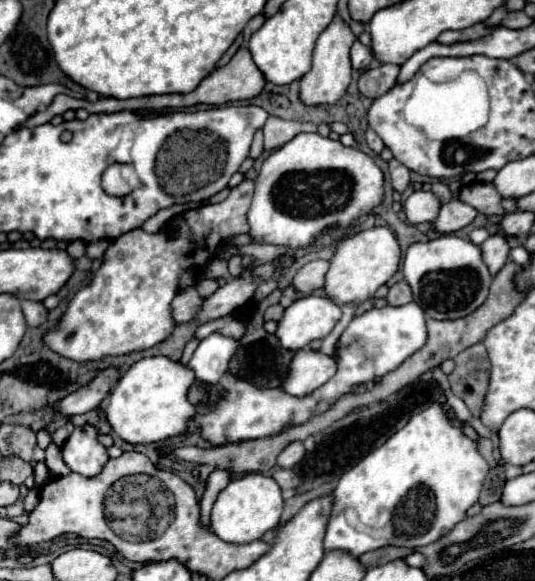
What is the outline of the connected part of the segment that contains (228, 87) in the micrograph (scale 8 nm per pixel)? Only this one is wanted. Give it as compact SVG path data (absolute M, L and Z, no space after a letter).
M241 47L233 59L221 67L221 69L215 69L209 77L205 77L197 89L193 89L191 93L187 95L151 95L151 97L139 97L139 99L127 99L127 101L119 101L119 99L105 99L101 97L97 103L89 103L87 99L73 99L69 95L57 95L53 99L53 103L45 109L45 111L39 111L35 113L33 117L27 119L27 127L37 127L37 125L43 125L43 123L49 123L55 115L63 115L65 111L69 109L85 109L89 113L119 113L119 111L141 111L141 109L153 109L153 111L159 111L159 109L183 109L183 107L193 107L193 105L225 105L225 103L233 103L233 101L245 101L245 99L253 99L257 97L263 87L265 87L265 77L263 73L259 71L259 67L253 63L253 57L249 53L249 49Z

